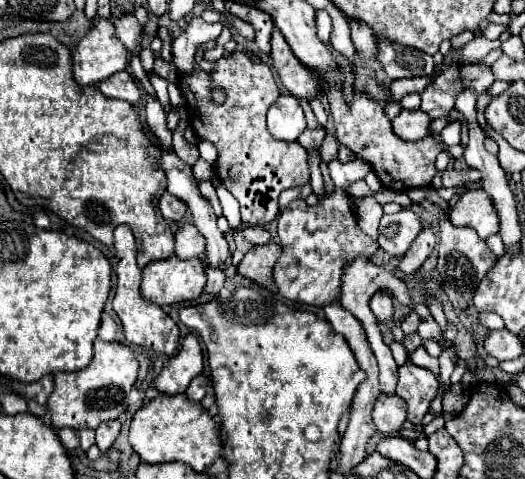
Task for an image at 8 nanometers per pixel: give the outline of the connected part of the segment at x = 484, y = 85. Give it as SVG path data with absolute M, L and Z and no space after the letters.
M463 65L461 79L463 79L465 87L471 87L475 91L477 99L483 91L487 91L493 85L495 75L493 75L491 67L487 67L487 65Z

